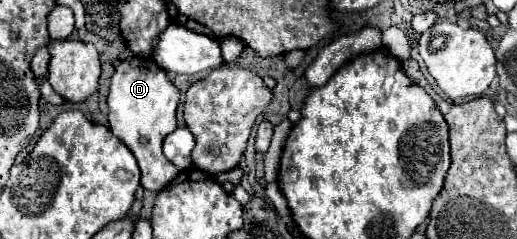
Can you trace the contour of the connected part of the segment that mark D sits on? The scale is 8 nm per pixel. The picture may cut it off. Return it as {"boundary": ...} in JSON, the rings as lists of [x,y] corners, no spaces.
{"boundary":[[[130,56],[116,66],[112,86],[108,94],[108,124],[110,132],[124,142],[136,156],[142,170],[142,186],[146,190],[162,190],[180,170],[172,166],[162,154],[162,138],[176,130],[176,108],[180,102],[180,90],[168,80],[166,72],[156,66],[152,58]]]}

